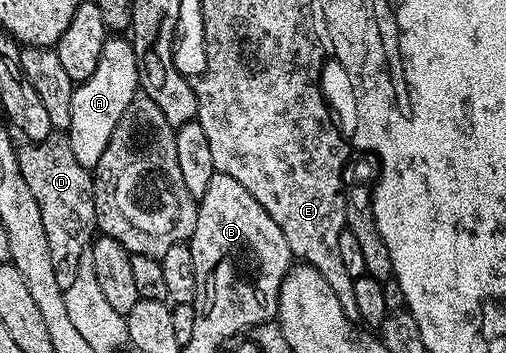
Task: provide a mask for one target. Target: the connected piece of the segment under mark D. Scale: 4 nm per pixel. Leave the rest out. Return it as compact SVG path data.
M55 133L44 137L39 143L27 142L18 147L20 173L24 173L24 181L28 181L28 189L32 189L32 197L36 197L36 205L40 205L40 217L44 220L44 233L48 233L48 249L52 253L52 270L56 273L56 285L66 291L76 281L76 273L80 273L80 257L88 253L88 248L96 238L96 205L94 204L94 176L91 168L80 165L72 153L70 136L66 133Z

